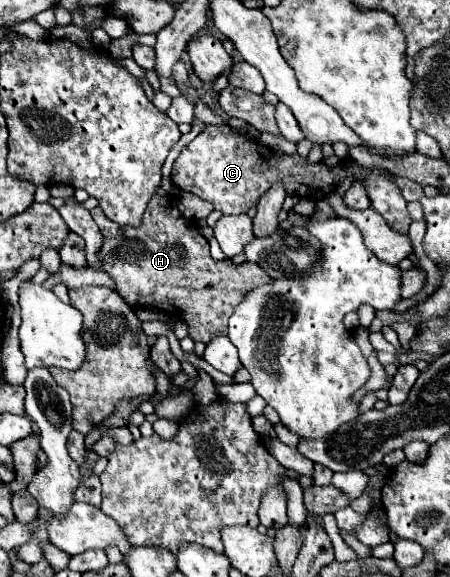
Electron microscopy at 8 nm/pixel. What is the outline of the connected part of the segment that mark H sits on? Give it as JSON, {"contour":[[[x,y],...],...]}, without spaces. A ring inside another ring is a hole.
{"contour":[[[154,194],[152,200],[148,202],[142,224],[136,230],[110,222],[108,218],[104,218],[104,212],[98,206],[92,210],[92,218],[94,218],[94,222],[98,224],[98,228],[104,234],[104,244],[100,248],[100,258],[104,260],[102,268],[116,282],[120,296],[134,308],[152,308],[152,306],[156,306],[158,310],[162,310],[166,314],[182,318],[188,324],[188,336],[194,342],[208,344],[214,336],[226,334],[228,318],[234,314],[234,310],[242,302],[244,294],[248,294],[248,290],[254,290],[256,286],[270,280],[270,276],[254,262],[244,262],[244,264],[236,266],[228,258],[226,260],[214,260],[210,256],[208,240],[200,234],[196,222],[186,220],[178,212],[176,200],[172,200],[170,196]]]}

